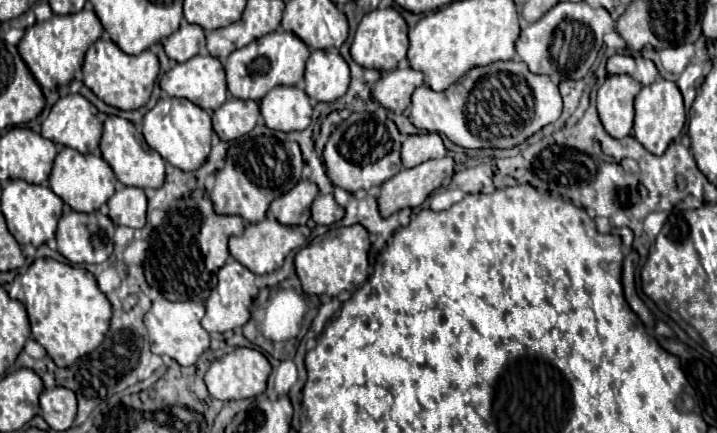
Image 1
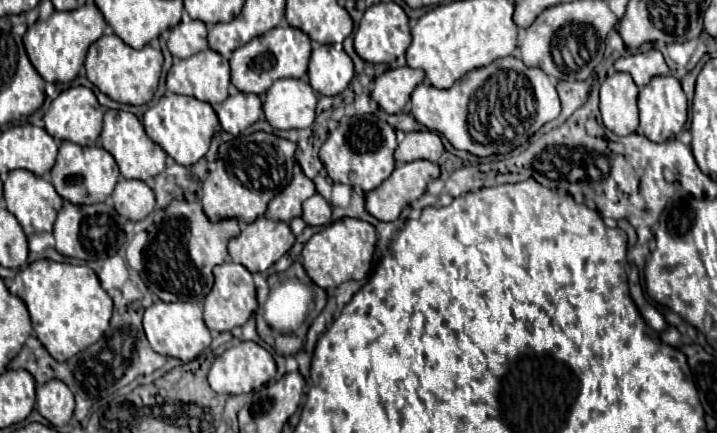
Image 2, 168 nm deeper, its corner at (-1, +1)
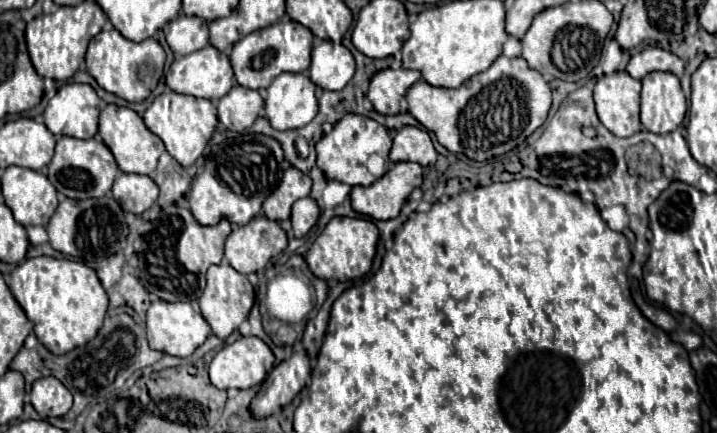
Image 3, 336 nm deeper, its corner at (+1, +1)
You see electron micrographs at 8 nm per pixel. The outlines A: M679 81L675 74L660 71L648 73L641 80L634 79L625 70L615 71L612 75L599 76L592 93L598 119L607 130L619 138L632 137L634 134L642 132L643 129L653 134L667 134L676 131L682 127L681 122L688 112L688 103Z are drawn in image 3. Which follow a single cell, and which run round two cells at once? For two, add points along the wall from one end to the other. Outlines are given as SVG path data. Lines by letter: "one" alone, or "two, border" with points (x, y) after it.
A: two, border (640, 80), (639, 122), (643, 128)

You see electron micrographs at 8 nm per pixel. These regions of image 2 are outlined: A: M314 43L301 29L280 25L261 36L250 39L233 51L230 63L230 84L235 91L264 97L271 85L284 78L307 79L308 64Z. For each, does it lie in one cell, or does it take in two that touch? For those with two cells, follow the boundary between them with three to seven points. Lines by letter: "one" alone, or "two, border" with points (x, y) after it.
A: one

